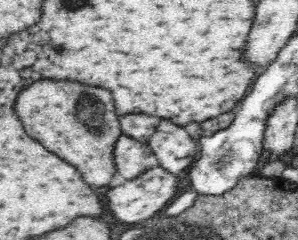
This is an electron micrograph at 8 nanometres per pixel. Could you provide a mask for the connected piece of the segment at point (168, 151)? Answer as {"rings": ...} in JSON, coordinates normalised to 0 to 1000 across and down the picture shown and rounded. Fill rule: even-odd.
{"rings":[[[540,500],[493,596],[534,692],[581,725],[634,704],[668,621],[661,579],[574,500]]]}

